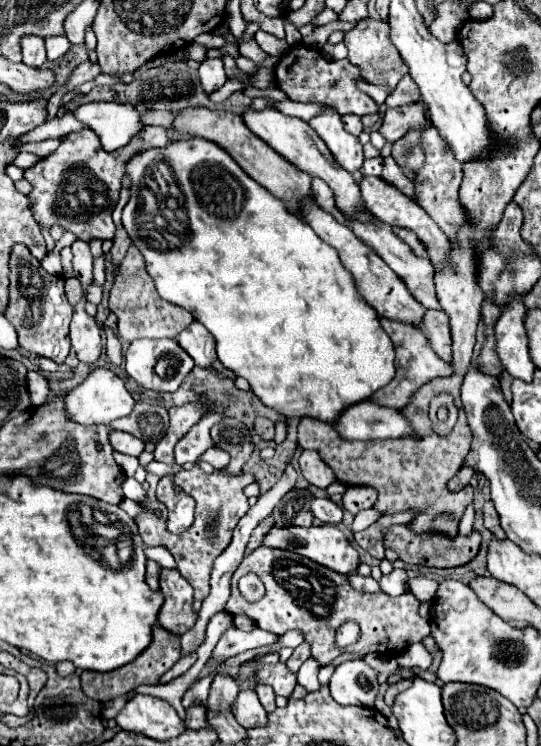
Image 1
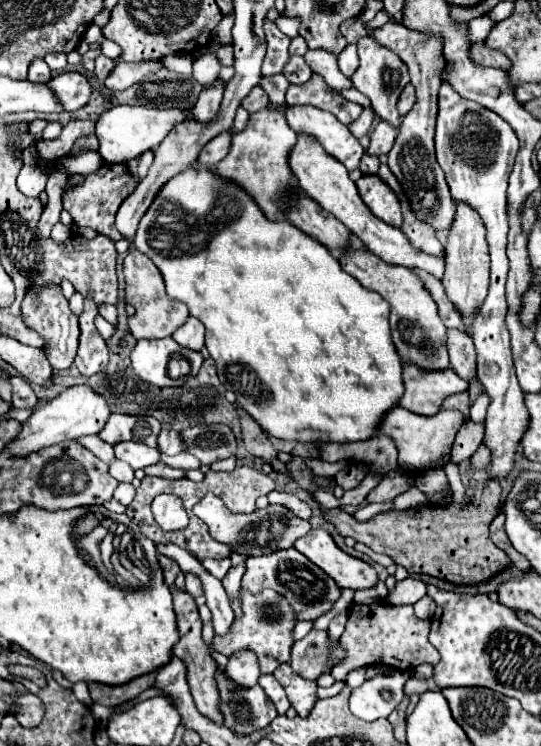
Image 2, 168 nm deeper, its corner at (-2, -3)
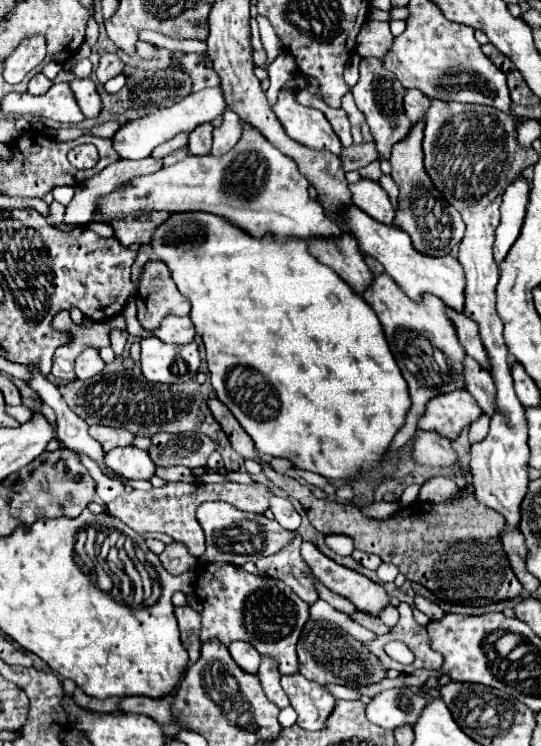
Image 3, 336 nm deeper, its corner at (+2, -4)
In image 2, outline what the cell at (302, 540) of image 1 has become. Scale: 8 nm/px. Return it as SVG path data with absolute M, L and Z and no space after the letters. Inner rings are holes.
M312 529L306 539L298 539L294 543L294 549L316 563L342 589L366 589L378 581L378 575L370 563L344 553L324 529Z

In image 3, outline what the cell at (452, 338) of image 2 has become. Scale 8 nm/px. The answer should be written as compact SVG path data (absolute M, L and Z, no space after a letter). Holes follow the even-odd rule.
M466 356L466 390L474 396L484 414L488 414L490 418L496 414L494 378L470 356Z

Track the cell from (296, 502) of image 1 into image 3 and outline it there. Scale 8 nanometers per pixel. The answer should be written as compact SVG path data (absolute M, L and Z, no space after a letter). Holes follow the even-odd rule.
M206 502L198 508L196 516L206 534L206 552L198 558L200 564L230 562L242 566L246 562L256 562L262 556L276 554L284 544L290 542L290 536L294 536L290 530L284 530L276 520L240 512L228 502Z

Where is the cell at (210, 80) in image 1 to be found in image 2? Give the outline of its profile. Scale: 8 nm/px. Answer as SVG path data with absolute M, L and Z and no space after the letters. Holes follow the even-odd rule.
M216 79L212 85L202 89L202 93L192 109L196 121L210 121L218 113L218 107L220 107L222 95L224 95L224 87L226 87L226 83L222 79Z

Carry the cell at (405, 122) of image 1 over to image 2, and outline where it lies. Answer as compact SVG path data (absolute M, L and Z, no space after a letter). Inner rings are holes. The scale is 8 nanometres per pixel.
M380 121L376 125L376 129L372 131L372 137L370 137L370 147L366 153L370 155L382 155L382 153L388 153L390 147L394 145L394 139L398 135L398 127L390 125L388 121Z

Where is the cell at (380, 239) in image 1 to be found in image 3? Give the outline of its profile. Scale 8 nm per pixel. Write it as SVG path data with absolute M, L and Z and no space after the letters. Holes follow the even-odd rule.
M446 308L446 310L448 310L450 320L454 320L460 344L466 348L468 356L472 356L482 368L490 370L490 358L486 354L486 348L484 348L480 336L478 336L478 324L474 324L468 316L458 316L458 314L450 312L450 308Z

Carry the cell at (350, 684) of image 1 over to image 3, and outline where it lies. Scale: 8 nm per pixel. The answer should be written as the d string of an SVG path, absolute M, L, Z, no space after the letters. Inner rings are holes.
M390 688L374 696L374 700L366 706L366 714L370 722L394 730L406 724L414 726L426 706L428 700L410 688Z

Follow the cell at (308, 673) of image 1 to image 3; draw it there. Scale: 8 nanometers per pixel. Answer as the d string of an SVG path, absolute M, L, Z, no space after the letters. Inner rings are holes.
M328 686L328 688L340 700L360 700L362 698L362 694L358 690L354 690L354 688L346 688L346 686Z

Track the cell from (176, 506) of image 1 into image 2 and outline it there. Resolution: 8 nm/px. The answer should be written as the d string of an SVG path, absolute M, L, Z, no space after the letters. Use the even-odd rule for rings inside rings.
M158 495L152 501L152 513L154 513L156 523L164 531L186 529L188 525L188 513L182 505L182 499L176 495Z

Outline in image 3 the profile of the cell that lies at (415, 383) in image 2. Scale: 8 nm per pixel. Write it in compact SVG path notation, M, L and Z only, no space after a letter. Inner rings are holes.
M468 390L436 396L426 406L426 416L418 422L418 428L426 432L438 432L448 440L458 440L460 432L482 416L480 406Z

